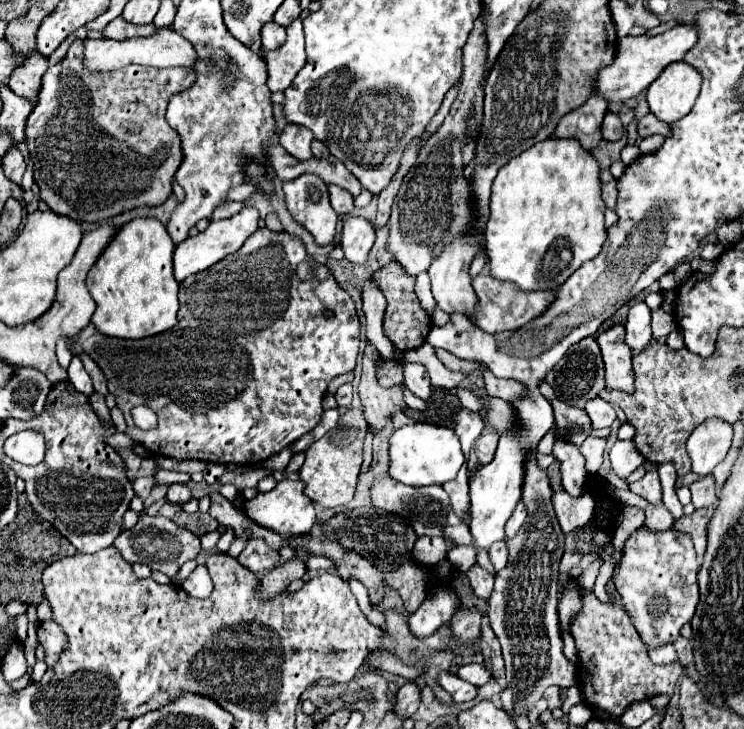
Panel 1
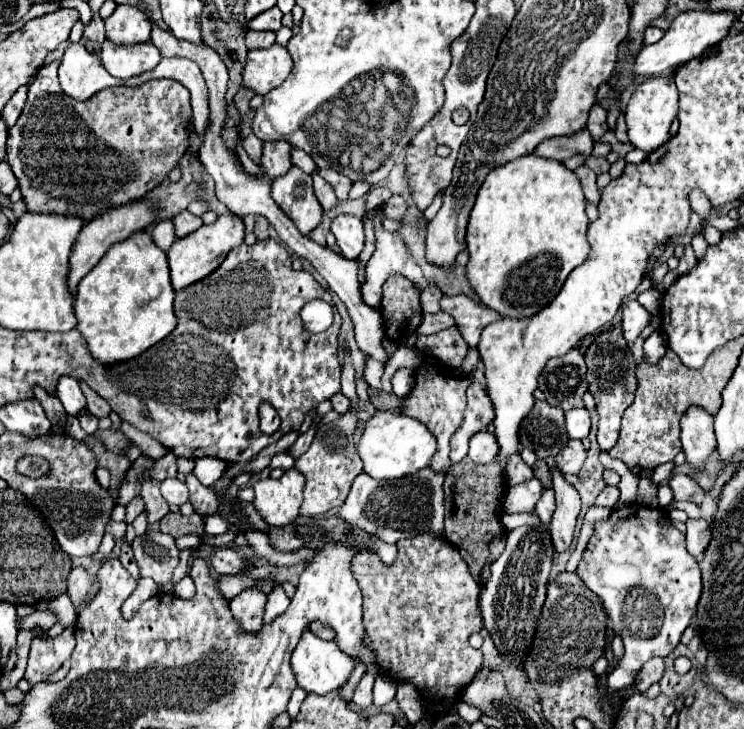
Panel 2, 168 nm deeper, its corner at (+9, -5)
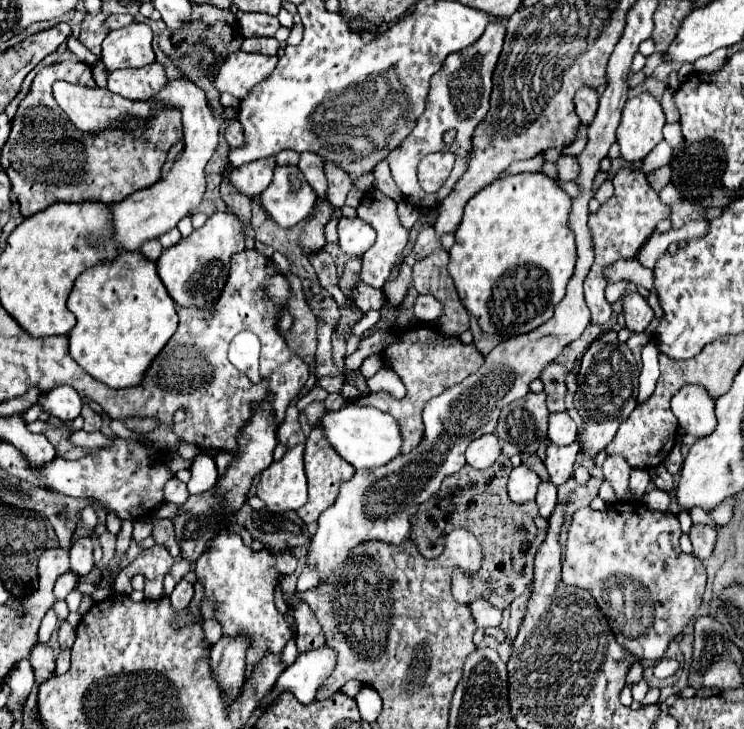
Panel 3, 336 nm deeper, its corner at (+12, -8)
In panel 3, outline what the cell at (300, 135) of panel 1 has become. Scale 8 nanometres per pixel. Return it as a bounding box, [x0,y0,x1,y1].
[226,157,276,199]

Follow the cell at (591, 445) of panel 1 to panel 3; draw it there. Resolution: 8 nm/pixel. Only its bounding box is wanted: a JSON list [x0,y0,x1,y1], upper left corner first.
[544,443,578,485]

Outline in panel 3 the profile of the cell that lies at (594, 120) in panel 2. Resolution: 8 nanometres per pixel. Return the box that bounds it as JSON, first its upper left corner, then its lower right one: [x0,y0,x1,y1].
[576,89,598,125]

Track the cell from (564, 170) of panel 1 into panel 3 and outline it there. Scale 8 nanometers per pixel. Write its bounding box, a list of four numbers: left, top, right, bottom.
[448,173,576,339]

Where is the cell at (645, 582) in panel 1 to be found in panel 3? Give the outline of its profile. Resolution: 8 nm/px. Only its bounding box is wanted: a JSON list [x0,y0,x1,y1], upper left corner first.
[562,501,706,661]

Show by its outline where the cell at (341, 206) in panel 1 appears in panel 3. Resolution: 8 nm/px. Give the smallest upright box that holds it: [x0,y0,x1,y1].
[298,153,328,195]

